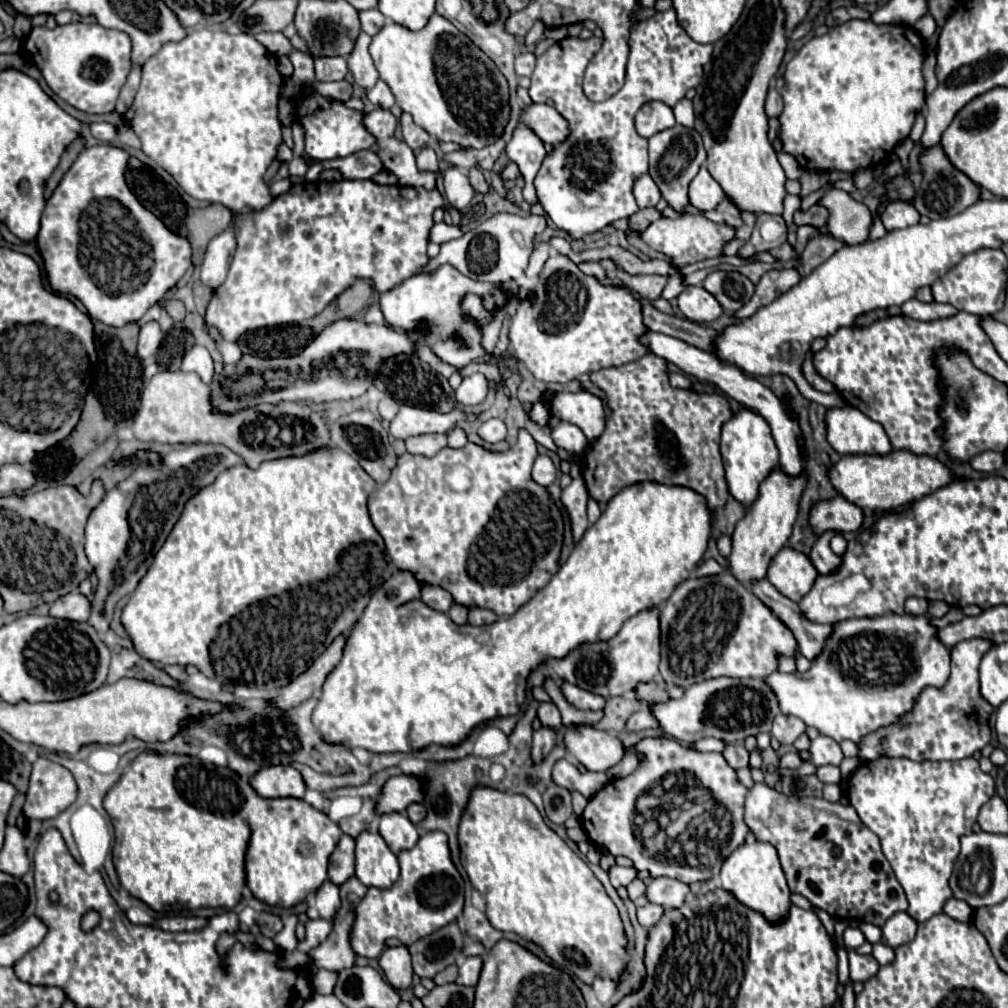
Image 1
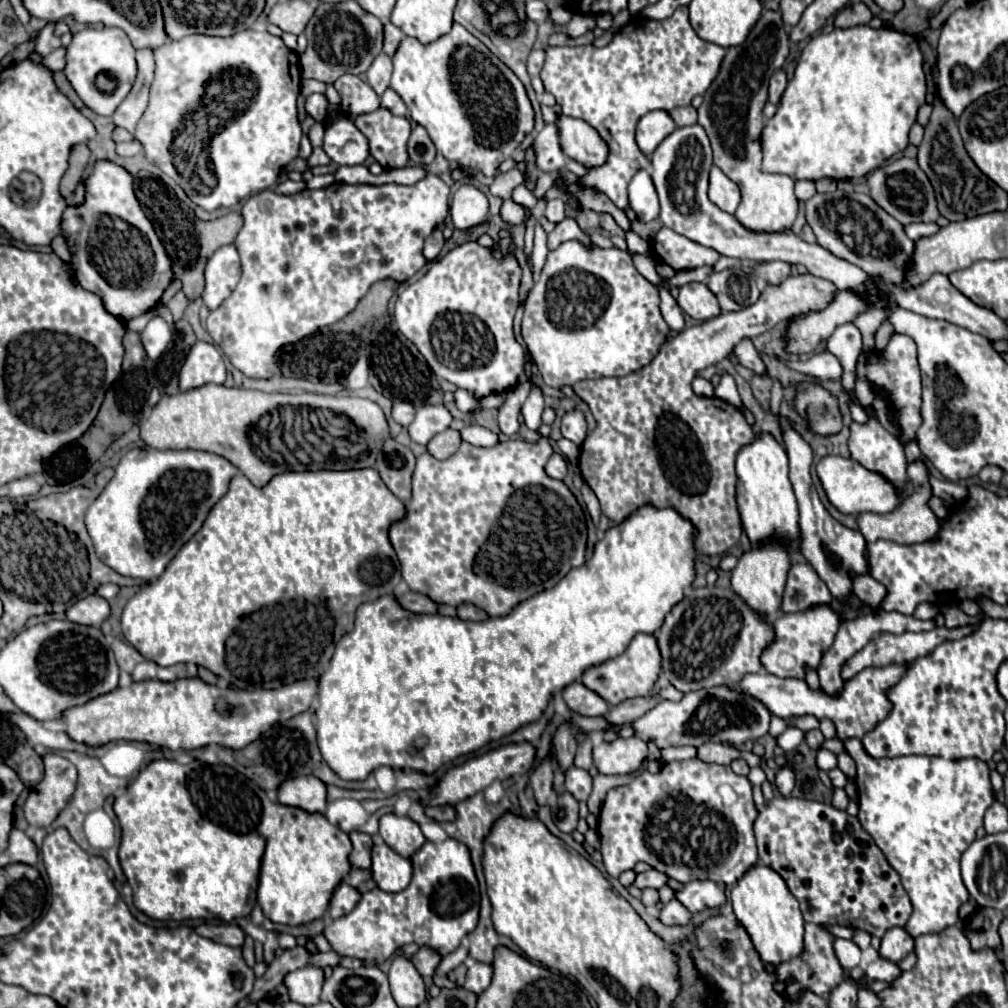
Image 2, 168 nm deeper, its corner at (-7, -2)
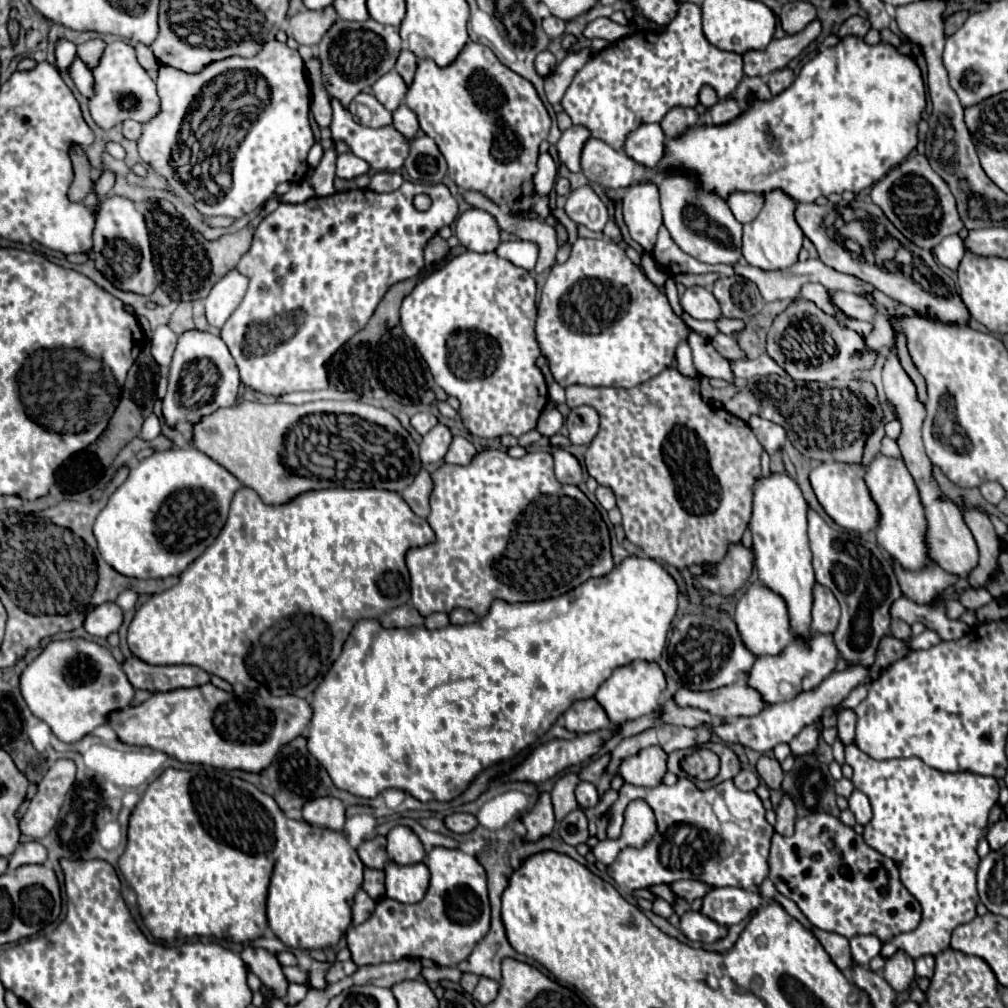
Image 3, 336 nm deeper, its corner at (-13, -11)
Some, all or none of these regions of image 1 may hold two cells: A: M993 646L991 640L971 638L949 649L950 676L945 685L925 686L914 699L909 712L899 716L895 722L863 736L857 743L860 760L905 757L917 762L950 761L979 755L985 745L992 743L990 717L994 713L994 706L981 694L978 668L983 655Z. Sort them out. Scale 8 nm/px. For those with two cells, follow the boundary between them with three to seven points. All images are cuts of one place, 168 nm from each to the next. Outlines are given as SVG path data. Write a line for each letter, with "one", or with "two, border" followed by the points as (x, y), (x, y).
A: one

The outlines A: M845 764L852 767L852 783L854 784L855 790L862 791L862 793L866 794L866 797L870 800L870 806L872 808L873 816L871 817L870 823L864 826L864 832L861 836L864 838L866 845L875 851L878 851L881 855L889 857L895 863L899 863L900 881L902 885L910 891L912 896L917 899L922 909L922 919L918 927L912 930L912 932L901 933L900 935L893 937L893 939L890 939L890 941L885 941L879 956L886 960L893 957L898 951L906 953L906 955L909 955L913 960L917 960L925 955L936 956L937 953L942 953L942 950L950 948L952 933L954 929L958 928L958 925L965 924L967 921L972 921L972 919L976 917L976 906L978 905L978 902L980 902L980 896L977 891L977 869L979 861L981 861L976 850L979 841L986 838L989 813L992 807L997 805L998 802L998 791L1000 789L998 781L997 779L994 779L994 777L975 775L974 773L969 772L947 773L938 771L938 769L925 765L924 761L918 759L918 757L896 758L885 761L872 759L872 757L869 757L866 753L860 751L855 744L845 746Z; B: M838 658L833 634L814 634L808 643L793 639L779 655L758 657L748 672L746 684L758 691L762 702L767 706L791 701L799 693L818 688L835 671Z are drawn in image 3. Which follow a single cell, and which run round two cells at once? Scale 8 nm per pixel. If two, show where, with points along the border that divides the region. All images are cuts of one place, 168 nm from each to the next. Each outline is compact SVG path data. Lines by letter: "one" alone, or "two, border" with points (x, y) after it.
A: one
B: one

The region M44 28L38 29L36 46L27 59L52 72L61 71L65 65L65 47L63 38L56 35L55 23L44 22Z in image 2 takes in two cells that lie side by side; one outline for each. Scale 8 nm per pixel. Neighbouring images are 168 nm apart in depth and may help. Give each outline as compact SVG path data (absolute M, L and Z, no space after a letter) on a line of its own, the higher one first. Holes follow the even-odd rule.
M44 22L42 25L44 25L44 28L37 30L38 36L36 38L34 51L44 56L60 48L63 44L63 38L56 35L55 23Z
M64 44L60 46L57 50L50 52L47 55L40 55L36 51L30 52L27 59L33 64L39 64L52 72L61 71L65 65L65 47Z

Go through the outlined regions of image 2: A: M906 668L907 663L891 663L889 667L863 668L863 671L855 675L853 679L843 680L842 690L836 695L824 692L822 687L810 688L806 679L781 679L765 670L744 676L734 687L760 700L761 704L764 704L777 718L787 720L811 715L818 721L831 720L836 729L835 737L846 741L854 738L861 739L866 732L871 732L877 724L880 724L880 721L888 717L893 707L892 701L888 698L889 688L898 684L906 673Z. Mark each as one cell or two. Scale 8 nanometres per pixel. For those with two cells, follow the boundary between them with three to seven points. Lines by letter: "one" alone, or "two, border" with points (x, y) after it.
A: one

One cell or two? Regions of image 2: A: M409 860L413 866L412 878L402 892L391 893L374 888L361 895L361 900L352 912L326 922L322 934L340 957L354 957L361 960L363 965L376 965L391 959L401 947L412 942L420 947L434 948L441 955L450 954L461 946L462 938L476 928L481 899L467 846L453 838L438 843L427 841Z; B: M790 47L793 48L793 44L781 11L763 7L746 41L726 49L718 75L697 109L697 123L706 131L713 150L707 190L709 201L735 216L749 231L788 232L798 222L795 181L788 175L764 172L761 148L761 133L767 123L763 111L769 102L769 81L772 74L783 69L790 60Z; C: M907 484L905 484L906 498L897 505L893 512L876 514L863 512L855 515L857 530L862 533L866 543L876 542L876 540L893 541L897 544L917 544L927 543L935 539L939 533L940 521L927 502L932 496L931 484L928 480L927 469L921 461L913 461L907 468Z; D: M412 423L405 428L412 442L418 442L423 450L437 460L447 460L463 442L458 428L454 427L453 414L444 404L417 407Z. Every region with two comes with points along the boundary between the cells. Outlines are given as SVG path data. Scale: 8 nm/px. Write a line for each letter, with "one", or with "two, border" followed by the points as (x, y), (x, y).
A: one
B: two, border (713, 165), (715, 164), (739, 190), (740, 199), (735, 212), (732, 214)
C: one
D: two, border (452, 426), (436, 433), (423, 447)

